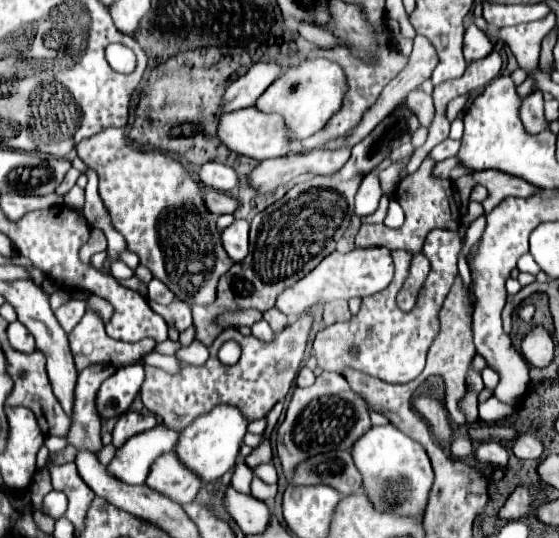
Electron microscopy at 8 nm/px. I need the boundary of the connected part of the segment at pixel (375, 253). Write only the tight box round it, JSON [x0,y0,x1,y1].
[277,246,395,318]

